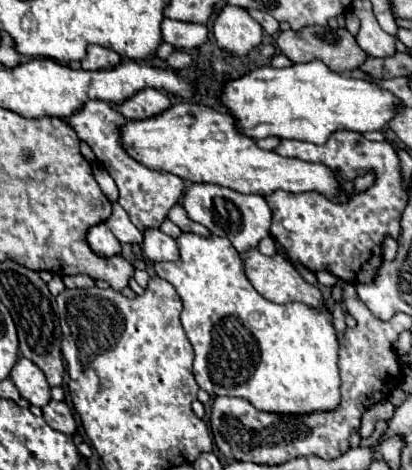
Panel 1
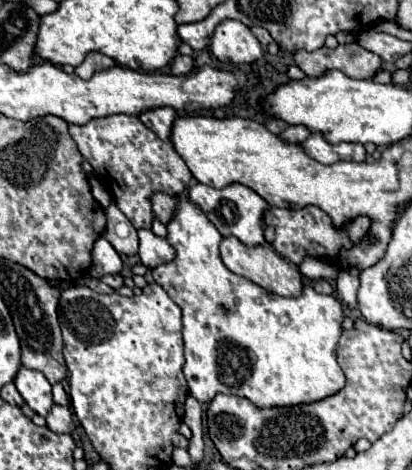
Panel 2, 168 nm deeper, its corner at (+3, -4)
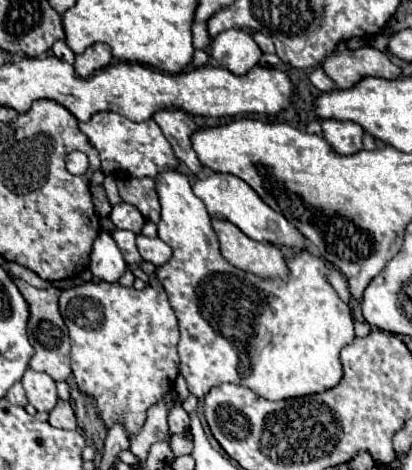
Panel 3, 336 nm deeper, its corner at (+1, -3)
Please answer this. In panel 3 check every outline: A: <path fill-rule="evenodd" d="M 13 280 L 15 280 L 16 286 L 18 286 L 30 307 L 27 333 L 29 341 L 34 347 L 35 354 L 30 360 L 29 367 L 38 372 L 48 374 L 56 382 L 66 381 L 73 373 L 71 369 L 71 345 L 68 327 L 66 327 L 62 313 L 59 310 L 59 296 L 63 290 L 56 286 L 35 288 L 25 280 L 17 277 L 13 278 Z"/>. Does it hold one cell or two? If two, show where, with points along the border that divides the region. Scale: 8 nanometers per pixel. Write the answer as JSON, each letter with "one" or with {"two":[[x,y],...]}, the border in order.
{"A":"one"}

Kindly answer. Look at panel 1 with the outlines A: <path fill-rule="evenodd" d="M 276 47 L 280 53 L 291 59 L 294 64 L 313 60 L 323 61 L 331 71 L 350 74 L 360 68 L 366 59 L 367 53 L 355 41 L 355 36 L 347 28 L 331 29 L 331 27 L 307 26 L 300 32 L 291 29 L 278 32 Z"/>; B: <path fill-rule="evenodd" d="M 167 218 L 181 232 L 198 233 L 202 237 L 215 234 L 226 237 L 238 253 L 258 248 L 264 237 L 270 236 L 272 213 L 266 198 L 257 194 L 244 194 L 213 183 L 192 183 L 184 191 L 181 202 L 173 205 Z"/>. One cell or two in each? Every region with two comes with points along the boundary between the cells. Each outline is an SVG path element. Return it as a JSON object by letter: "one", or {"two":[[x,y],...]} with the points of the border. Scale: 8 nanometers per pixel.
{"A":"one","B":{"two":[[181,202],[186,214],[192,220],[200,222],[210,233]]}}

